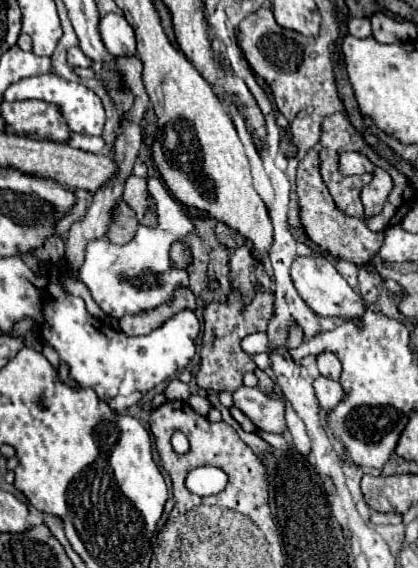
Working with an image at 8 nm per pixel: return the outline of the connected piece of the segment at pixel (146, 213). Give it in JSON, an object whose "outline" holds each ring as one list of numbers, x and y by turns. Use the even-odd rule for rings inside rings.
{"outline":[[129,175,123,183,123,201,137,213,137,219,143,227,157,225,157,205,147,189,147,179]]}

